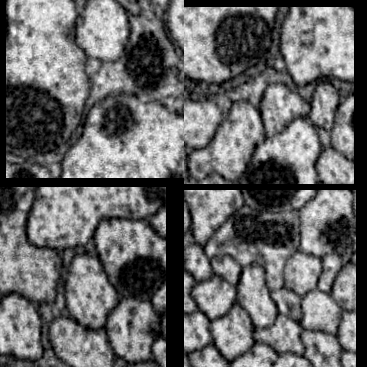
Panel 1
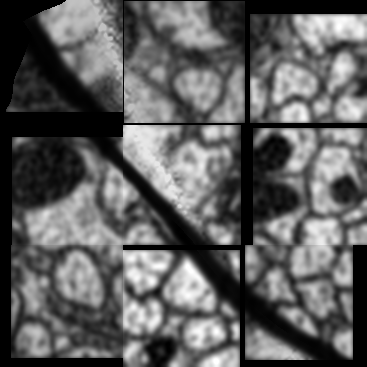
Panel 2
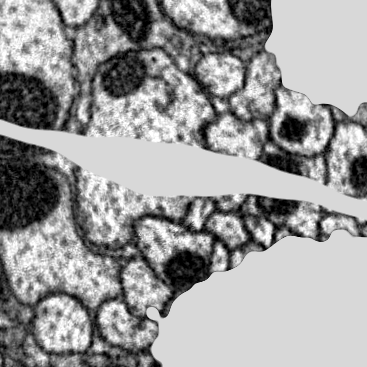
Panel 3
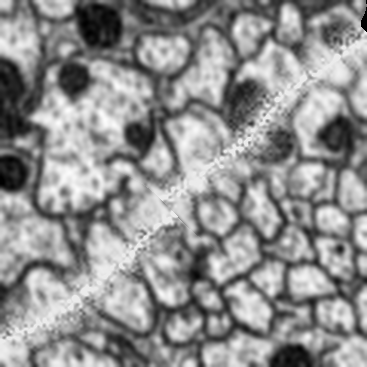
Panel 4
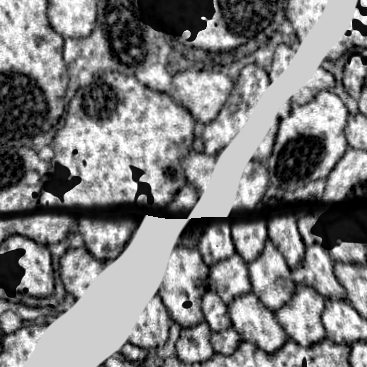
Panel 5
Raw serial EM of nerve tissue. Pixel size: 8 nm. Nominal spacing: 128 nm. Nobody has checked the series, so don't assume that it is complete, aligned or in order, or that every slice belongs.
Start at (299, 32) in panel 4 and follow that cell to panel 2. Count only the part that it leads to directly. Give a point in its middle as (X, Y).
(345, 67)

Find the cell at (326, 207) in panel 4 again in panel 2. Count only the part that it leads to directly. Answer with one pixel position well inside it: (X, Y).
(314, 257)

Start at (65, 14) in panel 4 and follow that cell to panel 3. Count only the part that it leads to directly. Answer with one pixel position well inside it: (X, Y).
(77, 0)

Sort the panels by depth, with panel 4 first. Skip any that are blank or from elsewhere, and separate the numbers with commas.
4, 1, 5, 2, 3

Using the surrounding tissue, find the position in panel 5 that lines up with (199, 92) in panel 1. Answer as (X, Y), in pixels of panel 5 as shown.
(204, 58)

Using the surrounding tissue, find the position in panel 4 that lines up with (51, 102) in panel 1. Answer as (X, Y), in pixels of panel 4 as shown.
(6, 68)

